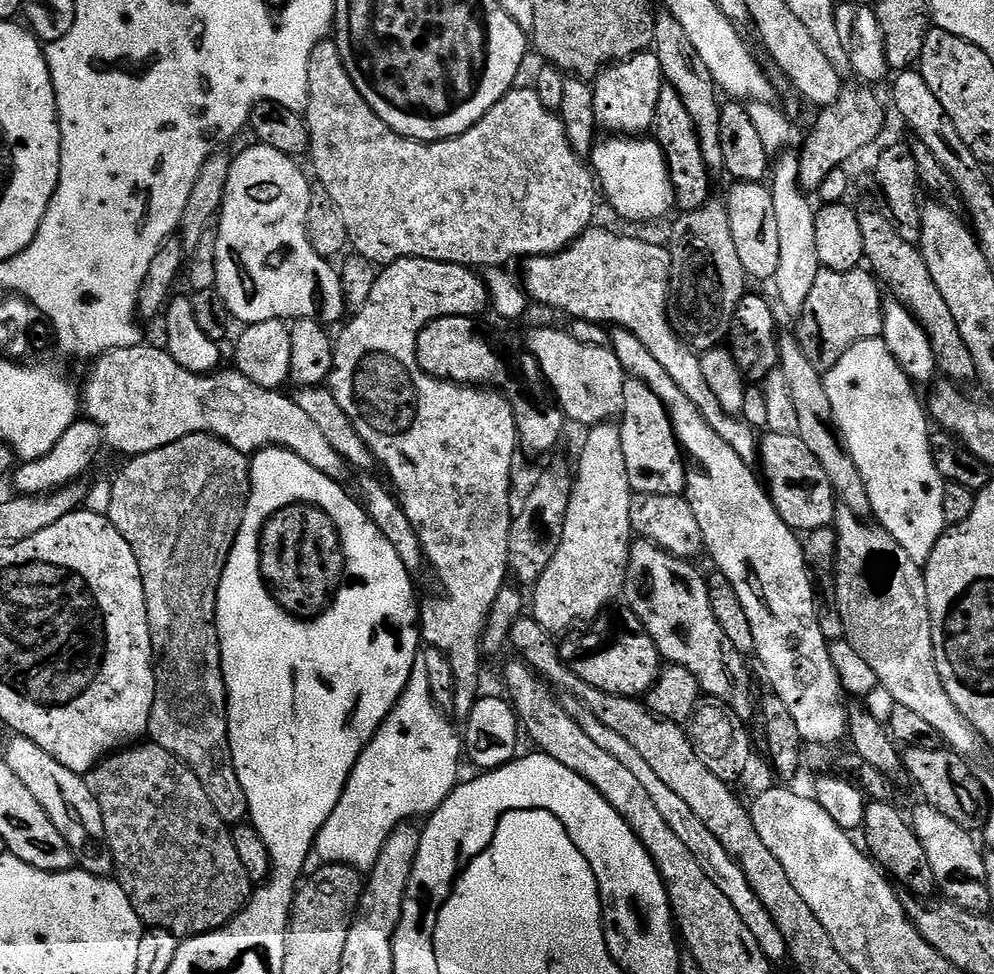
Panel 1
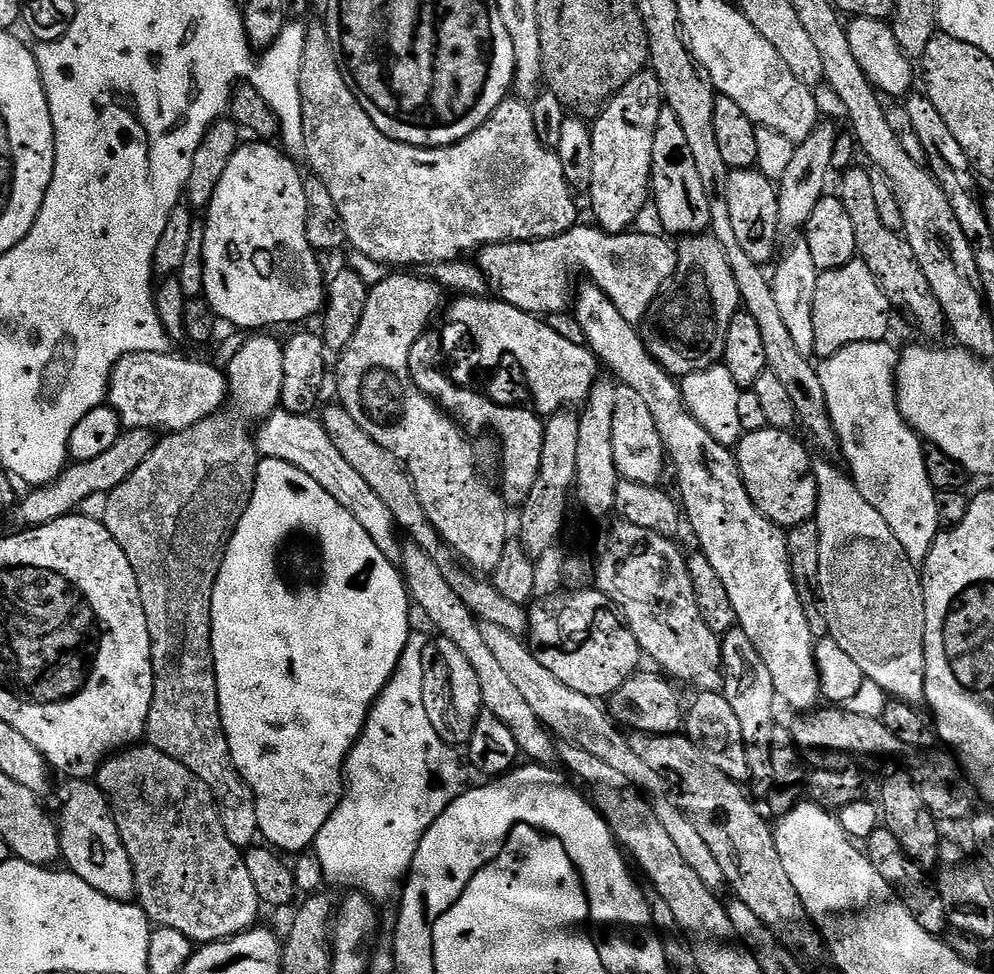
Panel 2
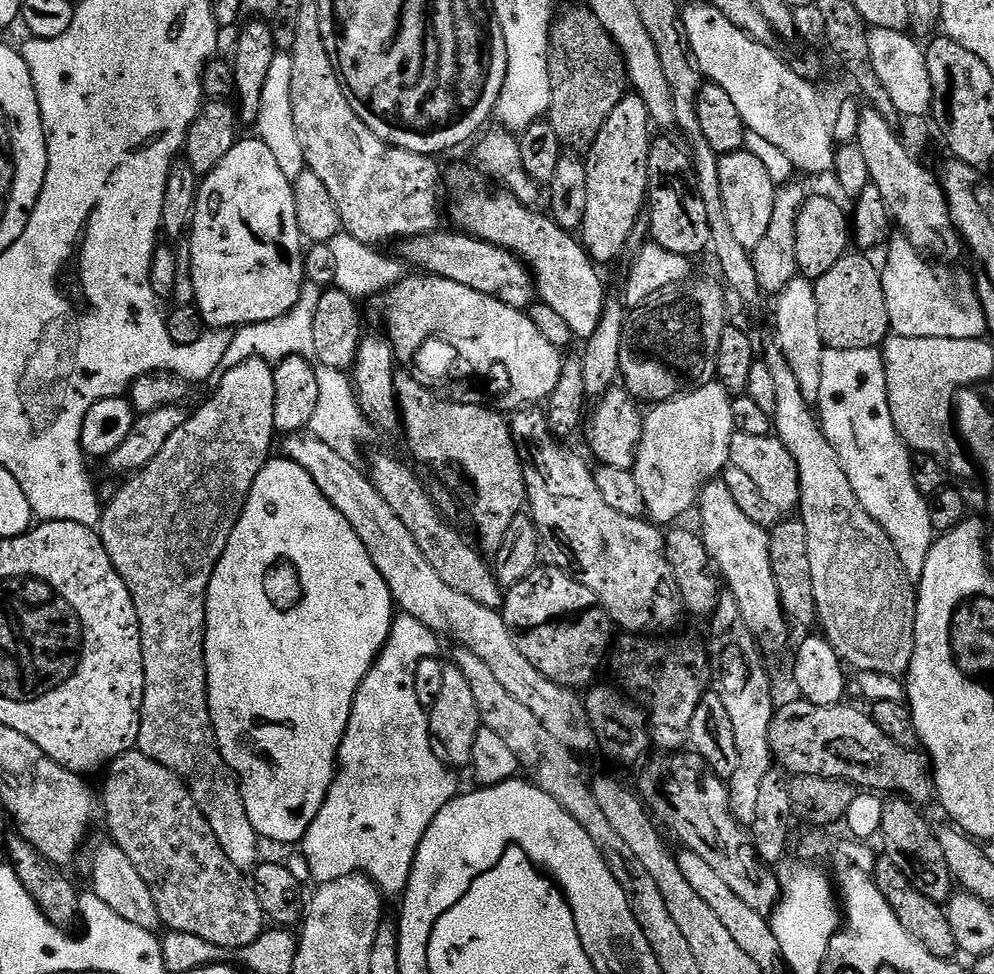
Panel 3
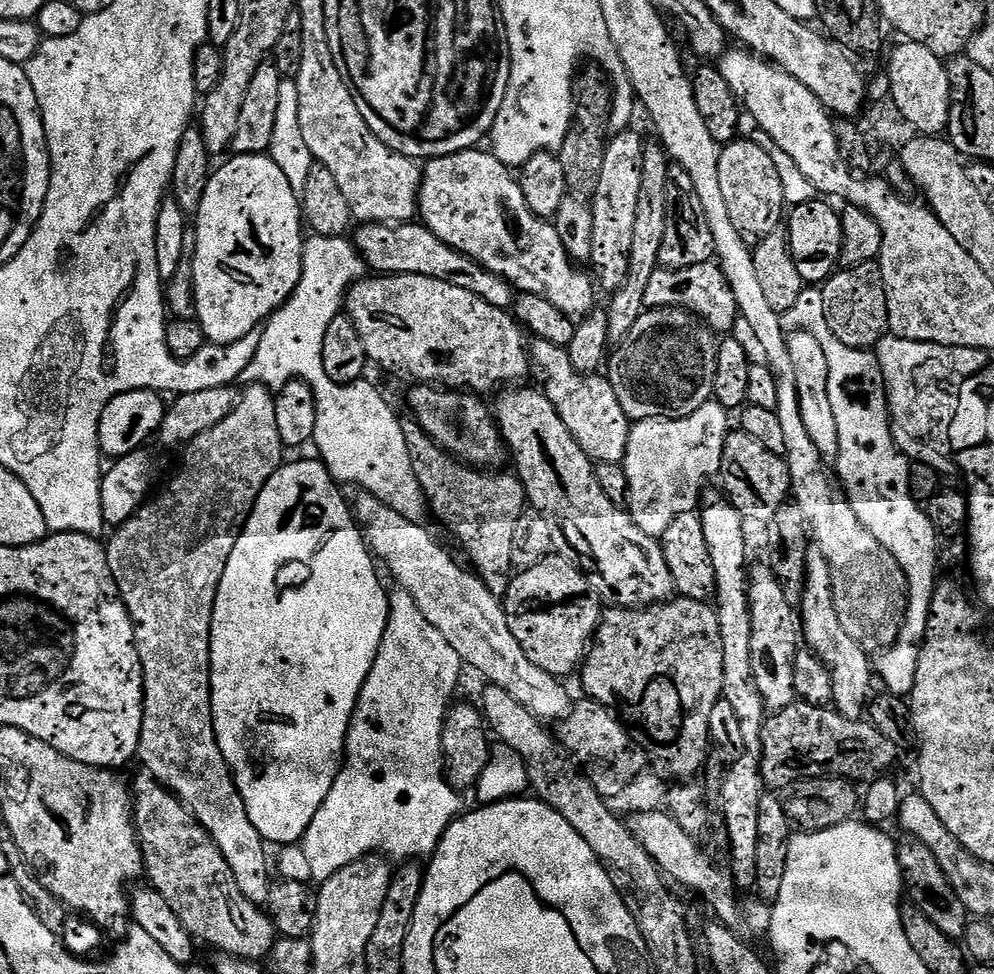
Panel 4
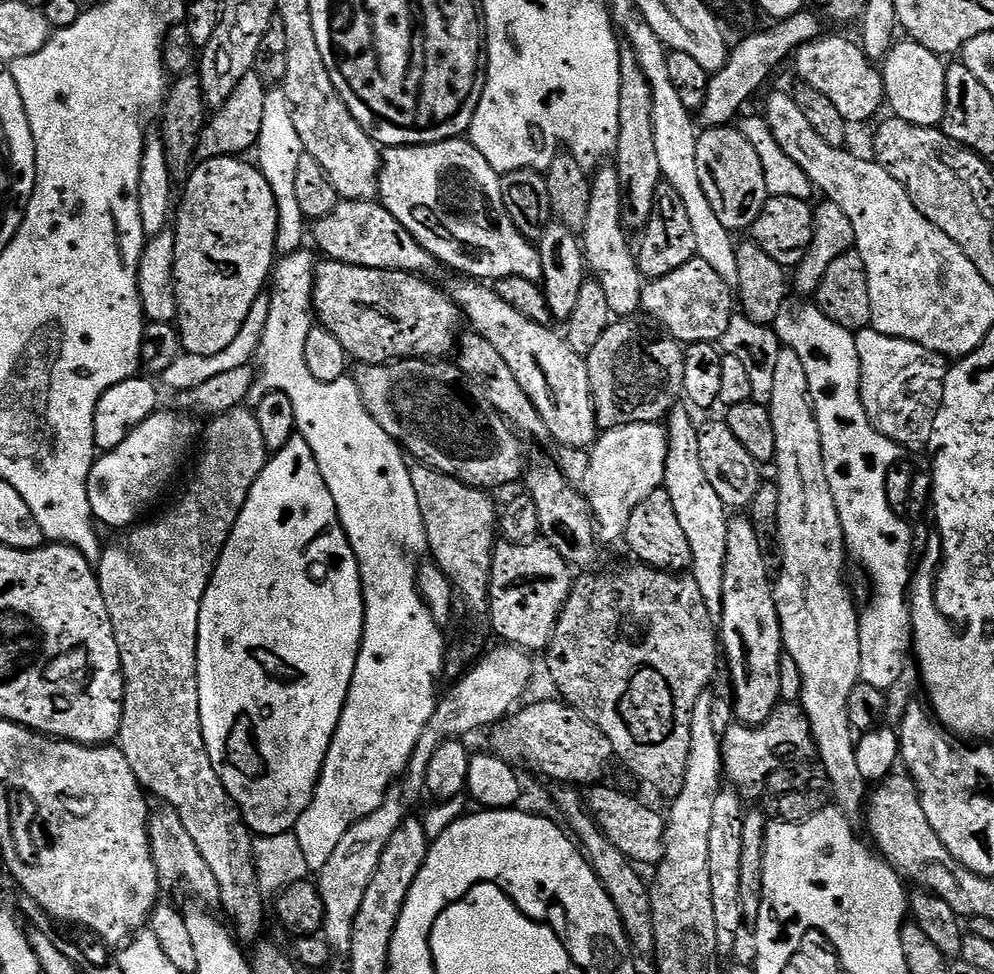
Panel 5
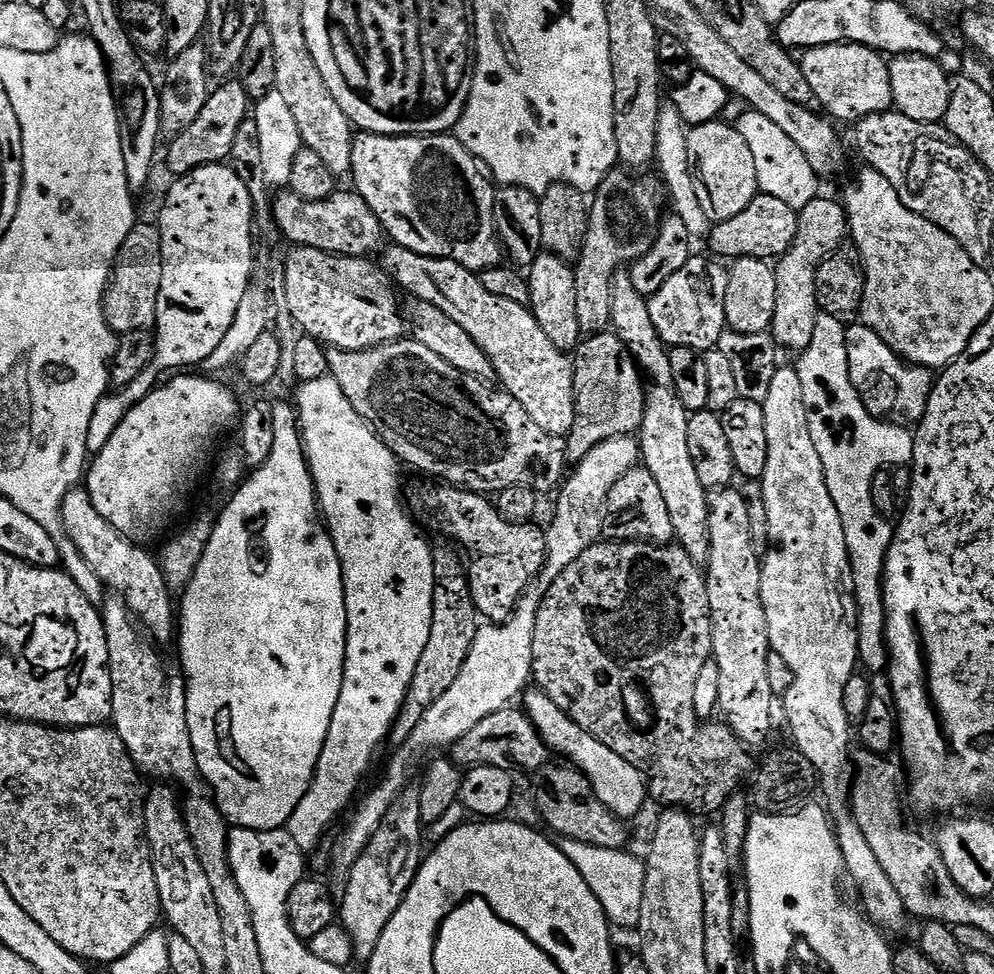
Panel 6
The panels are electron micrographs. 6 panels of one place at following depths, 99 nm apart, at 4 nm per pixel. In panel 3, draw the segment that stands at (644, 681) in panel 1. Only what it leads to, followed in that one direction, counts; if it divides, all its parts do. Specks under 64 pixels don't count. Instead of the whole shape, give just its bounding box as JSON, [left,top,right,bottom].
[508,607,614,690]

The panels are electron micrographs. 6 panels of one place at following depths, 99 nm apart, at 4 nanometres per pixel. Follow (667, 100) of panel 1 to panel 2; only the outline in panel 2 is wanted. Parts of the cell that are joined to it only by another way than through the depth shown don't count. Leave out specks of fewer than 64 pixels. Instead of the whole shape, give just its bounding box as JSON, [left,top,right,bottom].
[650,106,711,238]

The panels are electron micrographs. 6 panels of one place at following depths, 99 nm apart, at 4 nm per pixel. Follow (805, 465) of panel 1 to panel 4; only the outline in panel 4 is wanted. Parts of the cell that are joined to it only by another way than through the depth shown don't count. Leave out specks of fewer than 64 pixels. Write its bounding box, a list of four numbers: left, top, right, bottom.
[718,430,792,510]

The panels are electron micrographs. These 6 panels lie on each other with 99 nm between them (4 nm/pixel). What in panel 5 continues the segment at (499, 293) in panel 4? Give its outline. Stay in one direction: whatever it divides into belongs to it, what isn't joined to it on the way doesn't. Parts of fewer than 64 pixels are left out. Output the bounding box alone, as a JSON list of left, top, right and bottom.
[310,199,430,273]

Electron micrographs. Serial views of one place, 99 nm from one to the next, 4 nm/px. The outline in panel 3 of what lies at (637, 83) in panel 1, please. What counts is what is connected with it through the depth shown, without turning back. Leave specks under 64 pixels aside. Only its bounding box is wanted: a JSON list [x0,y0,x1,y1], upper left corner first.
[582,94,654,266]

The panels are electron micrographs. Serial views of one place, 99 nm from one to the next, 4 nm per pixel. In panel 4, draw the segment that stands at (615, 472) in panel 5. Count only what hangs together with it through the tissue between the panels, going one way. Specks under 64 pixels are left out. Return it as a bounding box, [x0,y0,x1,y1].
[622,402,729,537]

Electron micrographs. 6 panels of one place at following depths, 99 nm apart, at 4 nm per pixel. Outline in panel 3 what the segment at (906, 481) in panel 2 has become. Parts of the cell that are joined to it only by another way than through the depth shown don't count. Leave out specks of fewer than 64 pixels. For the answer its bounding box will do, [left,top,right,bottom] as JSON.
[818,349,934,578]

